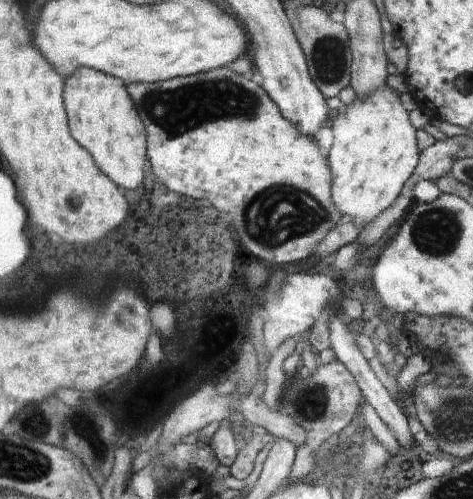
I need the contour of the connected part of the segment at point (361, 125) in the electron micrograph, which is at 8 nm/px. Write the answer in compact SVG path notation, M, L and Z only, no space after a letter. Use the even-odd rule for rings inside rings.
M387 83L383 86L380 86L378 90L374 90L371 94L364 96L363 98L354 99L353 103L349 106L344 106L342 108L342 113L339 113L333 120L333 142L331 148L329 149L328 161L329 166L331 167L331 172L333 173L333 186L331 187L331 198L337 207L337 210L344 215L344 217L350 218L353 222L358 222L362 224L363 227L368 222L371 222L371 219L378 215L383 209L390 207L394 200L400 195L404 183L406 180L414 173L416 166L419 162L419 153L418 144L416 142L416 129L408 118L408 111L402 106L400 102L399 95L396 91L391 88Z

